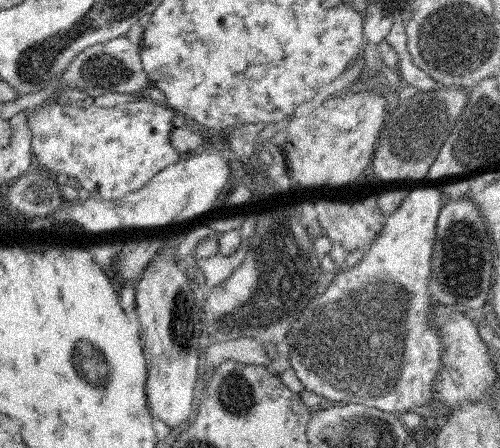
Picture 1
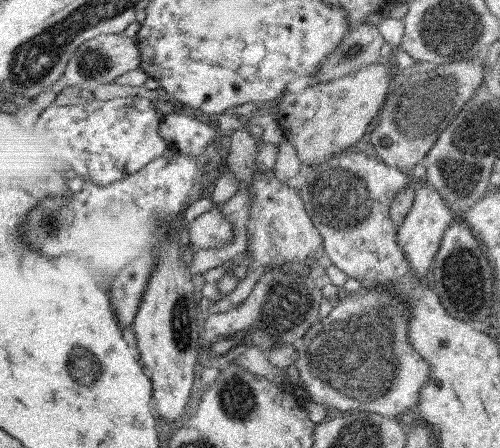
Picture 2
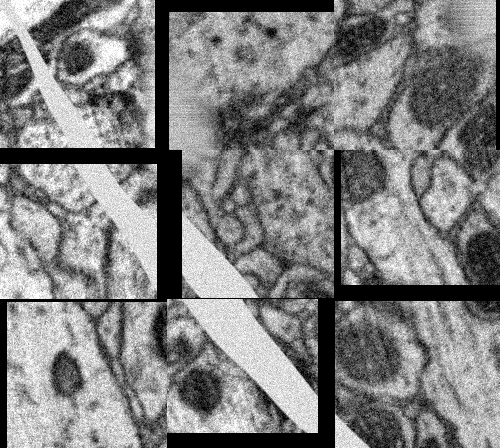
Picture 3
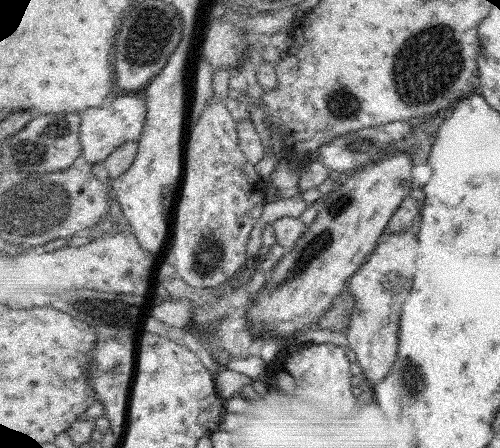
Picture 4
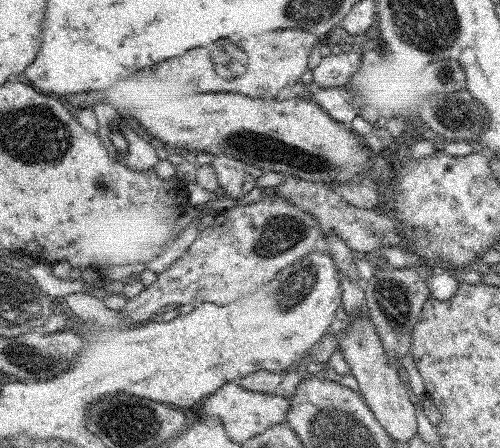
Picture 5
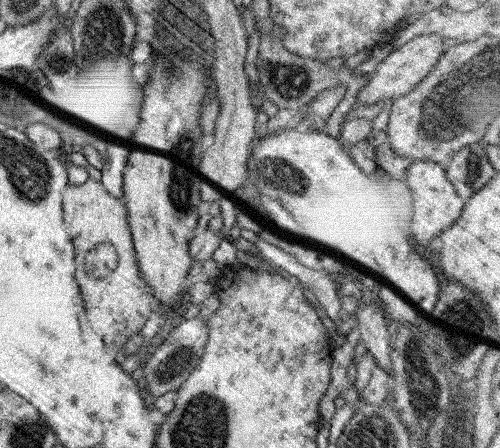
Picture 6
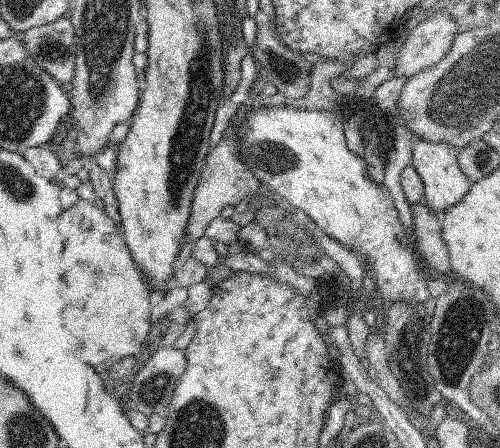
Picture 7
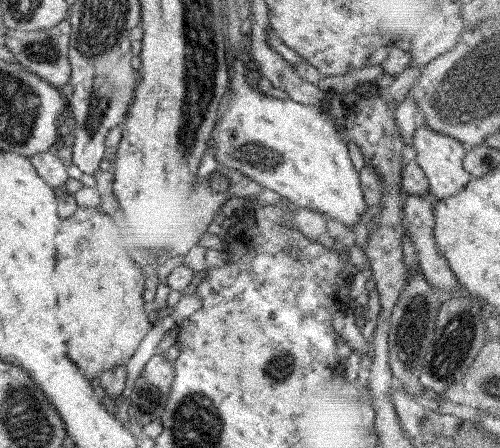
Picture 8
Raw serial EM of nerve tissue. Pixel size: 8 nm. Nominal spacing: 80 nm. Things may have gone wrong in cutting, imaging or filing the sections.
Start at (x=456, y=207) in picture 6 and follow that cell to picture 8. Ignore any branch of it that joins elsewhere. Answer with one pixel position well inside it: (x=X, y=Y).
(x=440, y=157)

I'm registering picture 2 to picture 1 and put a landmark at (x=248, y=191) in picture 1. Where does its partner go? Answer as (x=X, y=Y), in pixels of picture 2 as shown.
(x=245, y=168)

